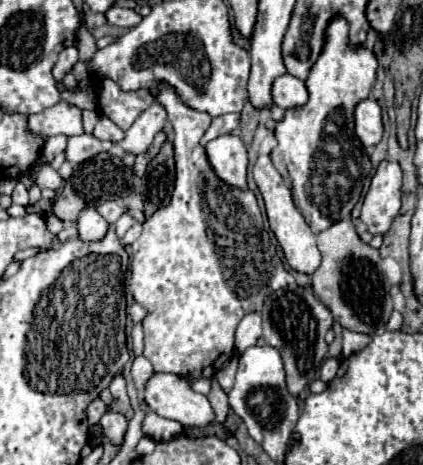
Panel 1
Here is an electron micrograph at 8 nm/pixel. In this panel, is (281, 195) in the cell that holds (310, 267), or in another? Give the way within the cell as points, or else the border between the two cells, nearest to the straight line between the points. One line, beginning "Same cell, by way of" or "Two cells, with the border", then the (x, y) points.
Same cell, by way of (291, 232)

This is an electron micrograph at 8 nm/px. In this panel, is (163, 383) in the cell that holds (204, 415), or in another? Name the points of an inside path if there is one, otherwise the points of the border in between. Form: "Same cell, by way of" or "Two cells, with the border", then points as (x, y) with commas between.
Same cell, by way of (180, 404)

